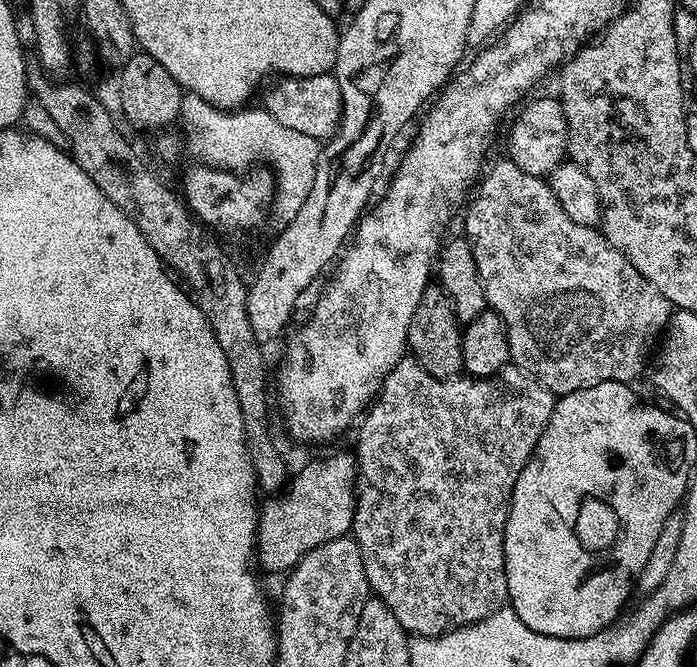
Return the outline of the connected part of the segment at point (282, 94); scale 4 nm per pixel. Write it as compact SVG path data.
M323 72L317 76L285 76L272 83L267 85L268 93L262 100L262 106L271 116L278 118L282 126L290 126L290 130L310 134L310 138L321 142L327 142L335 136L340 129L344 109L342 90L335 75Z

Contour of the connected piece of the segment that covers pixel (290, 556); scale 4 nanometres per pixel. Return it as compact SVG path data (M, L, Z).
M351 451L336 452L333 456L324 456L321 460L312 460L300 473L293 475L286 485L283 494L273 495L268 501L259 505L260 521L256 527L254 556L259 567L268 572L287 574L295 568L307 552L320 544L330 542L334 538L349 535L354 522L356 509L356 457Z

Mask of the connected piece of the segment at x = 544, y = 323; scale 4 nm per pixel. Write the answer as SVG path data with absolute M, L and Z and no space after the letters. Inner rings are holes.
M503 159L498 161L492 169L489 167L486 175L479 181L480 197L476 201L473 199L467 205L468 217L464 220L464 231L462 232L472 251L474 262L477 264L477 274L480 277L481 286L484 288L487 307L491 311L497 312L506 326L508 349L512 355L511 363L515 367L523 368L539 384L545 384L556 398L570 394L574 390L582 390L586 386L594 386L598 382L618 382L631 385L632 380L638 379L643 372L645 375L646 365L650 360L648 347L652 343L654 343L653 345L657 343L658 337L670 323L668 299L654 285L646 282L646 278L642 278L642 274L638 274L638 270L634 270L634 266L630 266L630 262L624 255L618 250L614 250L614 246L610 246L610 242L604 237L603 232L590 226L578 226L578 222L570 222L570 218L566 218L566 210L562 210L562 206L558 206L558 198L554 198L554 190L550 190L545 177L526 174L526 170L518 170L518 166L512 159Z

